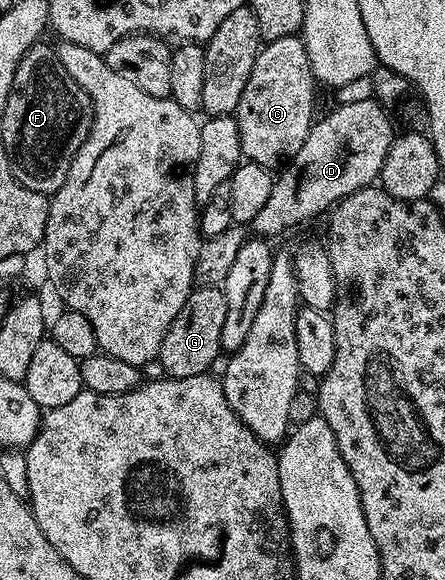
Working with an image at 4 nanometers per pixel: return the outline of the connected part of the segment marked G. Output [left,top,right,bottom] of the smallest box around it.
[158,290,228,379]

